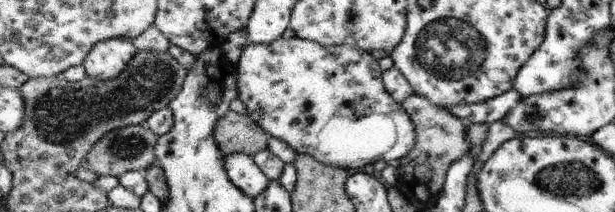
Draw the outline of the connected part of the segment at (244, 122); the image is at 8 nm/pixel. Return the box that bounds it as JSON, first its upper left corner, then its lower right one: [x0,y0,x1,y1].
[213,110,268,157]

